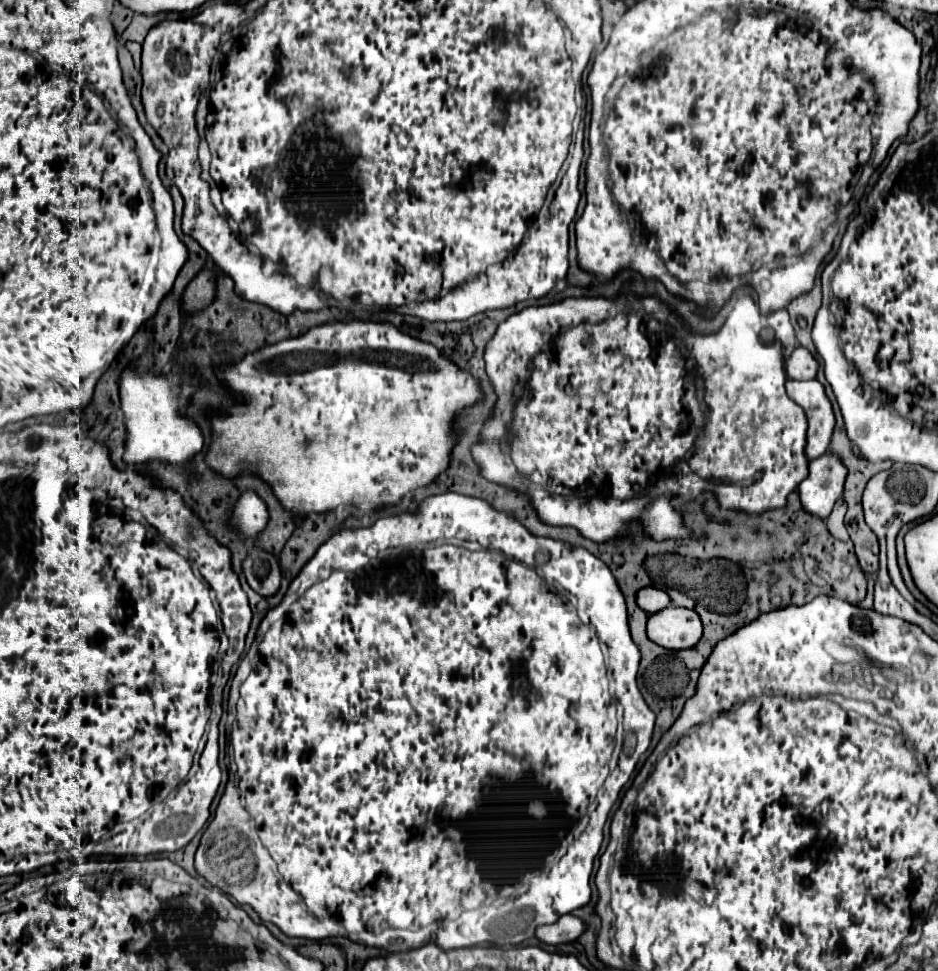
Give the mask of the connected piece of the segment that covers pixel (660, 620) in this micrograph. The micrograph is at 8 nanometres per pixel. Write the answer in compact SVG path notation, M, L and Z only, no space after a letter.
M668 607L648 617L646 633L656 645L680 651L694 647L702 639L704 627L696 611Z

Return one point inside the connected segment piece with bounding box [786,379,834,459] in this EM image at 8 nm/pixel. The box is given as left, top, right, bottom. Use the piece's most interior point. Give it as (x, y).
(810, 395)

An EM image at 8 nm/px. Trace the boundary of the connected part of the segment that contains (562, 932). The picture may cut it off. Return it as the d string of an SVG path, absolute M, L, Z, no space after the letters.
M562 915L552 925L542 925L536 929L536 937L546 945L560 945L576 941L586 931L586 923L574 915Z

